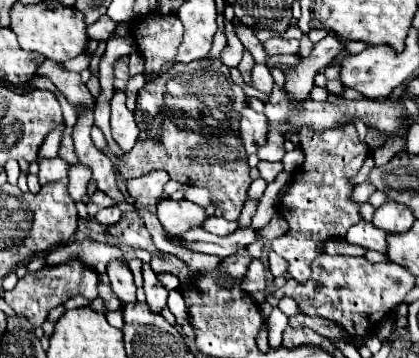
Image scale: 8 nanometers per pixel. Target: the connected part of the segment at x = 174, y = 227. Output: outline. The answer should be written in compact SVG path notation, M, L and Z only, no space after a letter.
M165 199L157 205L157 219L161 221L163 229L171 235L183 235L191 227L199 227L207 215L205 209L191 203L191 201L173 201Z

